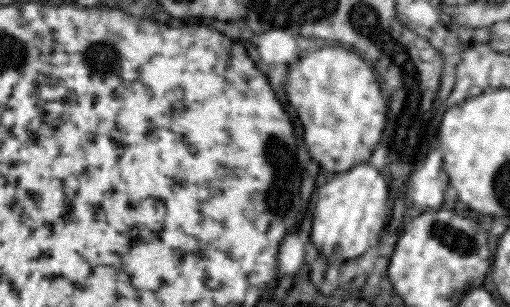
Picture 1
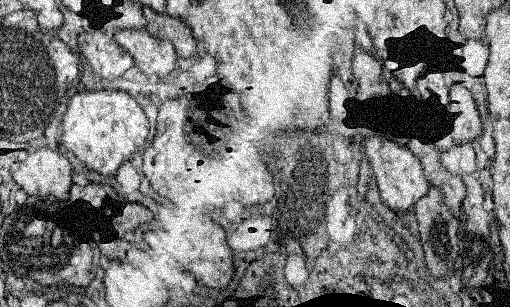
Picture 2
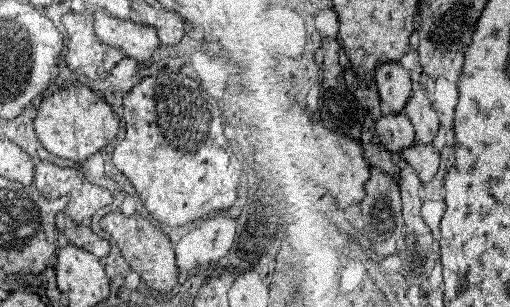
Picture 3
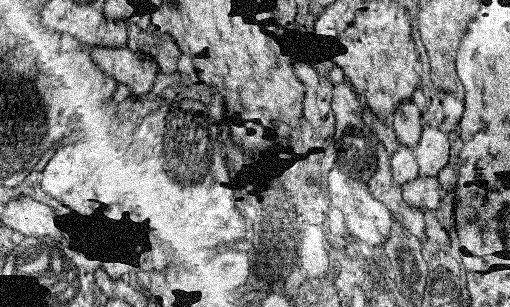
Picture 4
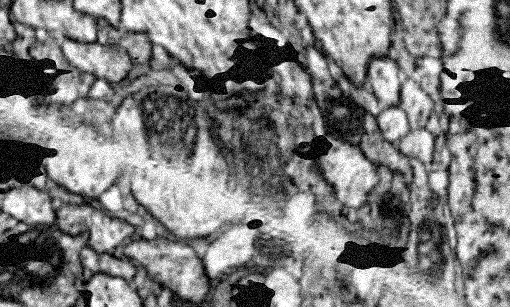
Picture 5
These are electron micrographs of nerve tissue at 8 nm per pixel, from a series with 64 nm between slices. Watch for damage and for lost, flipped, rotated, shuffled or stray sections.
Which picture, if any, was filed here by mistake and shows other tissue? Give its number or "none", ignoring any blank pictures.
1

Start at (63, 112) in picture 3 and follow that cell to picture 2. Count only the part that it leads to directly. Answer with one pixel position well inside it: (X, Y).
(103, 129)

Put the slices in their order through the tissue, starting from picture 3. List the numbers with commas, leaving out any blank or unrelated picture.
3, 5, 4, 2

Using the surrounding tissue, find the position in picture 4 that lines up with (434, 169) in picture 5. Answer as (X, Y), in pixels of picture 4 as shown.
(441, 212)

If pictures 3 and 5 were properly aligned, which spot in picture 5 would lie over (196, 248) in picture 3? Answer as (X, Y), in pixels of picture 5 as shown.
(220, 252)

